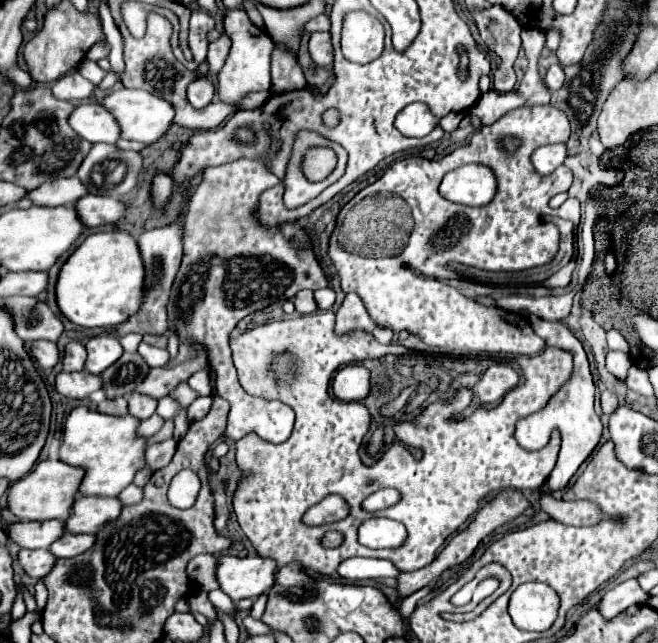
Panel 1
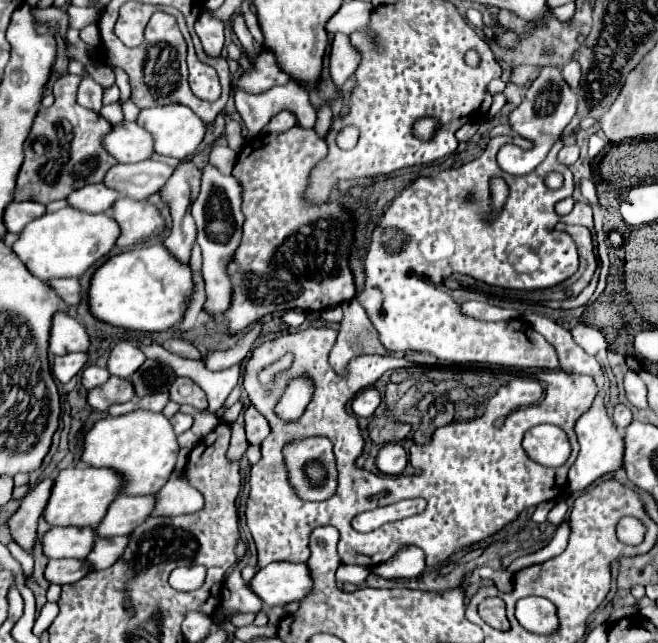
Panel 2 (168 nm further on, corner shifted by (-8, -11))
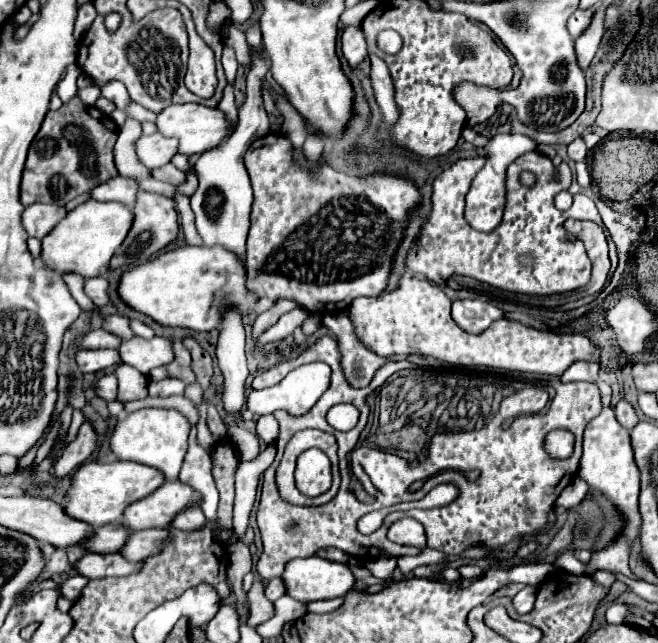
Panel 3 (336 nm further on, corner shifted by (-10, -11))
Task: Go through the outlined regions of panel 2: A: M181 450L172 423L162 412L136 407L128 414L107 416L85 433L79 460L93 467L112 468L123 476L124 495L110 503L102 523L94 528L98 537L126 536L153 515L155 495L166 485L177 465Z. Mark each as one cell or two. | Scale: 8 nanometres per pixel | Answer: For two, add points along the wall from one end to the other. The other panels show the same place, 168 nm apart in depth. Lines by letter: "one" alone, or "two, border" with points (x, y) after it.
A: two, border (124, 494), (152, 493), (154, 495)

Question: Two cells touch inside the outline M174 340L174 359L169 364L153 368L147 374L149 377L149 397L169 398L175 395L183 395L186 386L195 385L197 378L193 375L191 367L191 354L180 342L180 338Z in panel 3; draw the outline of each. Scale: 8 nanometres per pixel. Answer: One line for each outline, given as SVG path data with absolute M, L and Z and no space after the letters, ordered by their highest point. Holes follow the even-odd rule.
M171 338L174 340L174 359L169 364L153 368L147 374L149 381L160 381L167 378L177 379L186 386L195 385L197 378L193 375L191 367L191 354L188 349L180 342L180 338Z
M172 378L149 381L148 395L149 397L169 398L175 395L183 395L185 388L184 382Z

